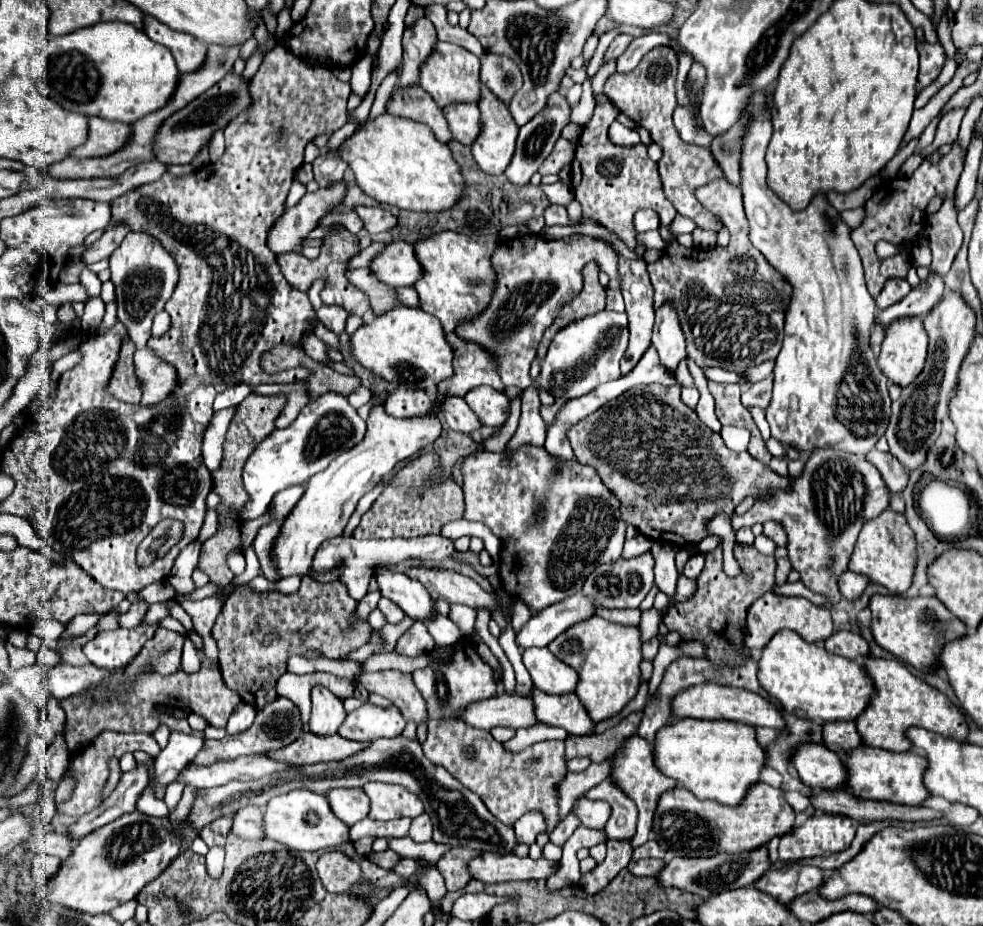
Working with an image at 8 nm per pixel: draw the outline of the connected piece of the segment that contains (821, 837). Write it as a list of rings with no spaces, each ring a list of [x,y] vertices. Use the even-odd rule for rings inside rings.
[[[817,812],[803,826],[795,828],[793,836],[789,834],[789,838],[781,838],[779,860],[797,862],[803,858],[843,852],[851,846],[855,830],[857,828],[851,818]]]

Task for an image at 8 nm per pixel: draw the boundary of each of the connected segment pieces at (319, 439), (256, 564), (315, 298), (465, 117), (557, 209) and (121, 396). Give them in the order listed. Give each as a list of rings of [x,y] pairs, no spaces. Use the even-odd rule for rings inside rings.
[[[327,392],[311,400],[289,428],[275,430],[249,456],[243,470],[243,482],[249,492],[249,502],[245,504],[241,518],[253,520],[265,514],[271,498],[277,492],[281,492],[285,486],[305,484],[313,474],[323,472],[333,458],[361,442],[363,436],[365,420],[357,414],[357,410],[347,402],[345,396]]]
[[[251,545],[244,552],[244,557],[246,560],[247,568],[241,575],[235,576],[235,578],[233,578],[233,580],[228,584],[229,587],[247,583],[251,581],[253,578],[255,578],[256,576],[258,576],[260,572],[260,562],[255,553],[253,545]]]
[[[322,279],[316,280],[309,291],[307,292],[308,298],[313,306],[313,309],[317,311],[322,305],[323,301],[320,297],[320,291],[323,289],[325,281]]]
[[[463,104],[463,106],[447,106],[445,118],[449,122],[451,134],[457,142],[471,146],[477,136],[481,134],[481,112],[477,104]]]
[[[551,204],[547,210],[545,210],[545,222],[547,226],[553,226],[553,224],[561,224],[561,226],[575,226],[575,224],[581,224],[583,220],[571,220],[565,206],[555,206]]]
[[[127,338],[125,346],[121,348],[113,378],[109,380],[109,392],[121,402],[139,404],[143,390],[141,390],[141,384],[139,384],[139,380],[135,376],[133,354],[135,354],[135,344]]]

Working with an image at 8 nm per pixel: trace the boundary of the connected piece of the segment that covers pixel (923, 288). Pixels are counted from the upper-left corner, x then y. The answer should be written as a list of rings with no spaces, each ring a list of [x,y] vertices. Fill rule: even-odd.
[[[929,274],[929,282],[921,282],[901,302],[889,306],[889,310],[877,312],[875,324],[881,324],[883,328],[887,328],[901,318],[913,318],[913,316],[923,318],[933,310],[933,306],[939,304],[939,300],[943,298],[943,292],[945,292],[945,286],[941,276]]]

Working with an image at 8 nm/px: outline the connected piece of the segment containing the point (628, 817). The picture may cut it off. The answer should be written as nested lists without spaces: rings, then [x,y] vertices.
[[[611,778],[603,780],[599,786],[585,792],[585,796],[591,800],[605,800],[611,804],[613,814],[605,830],[607,840],[633,838],[635,826],[637,826],[637,806]]]

